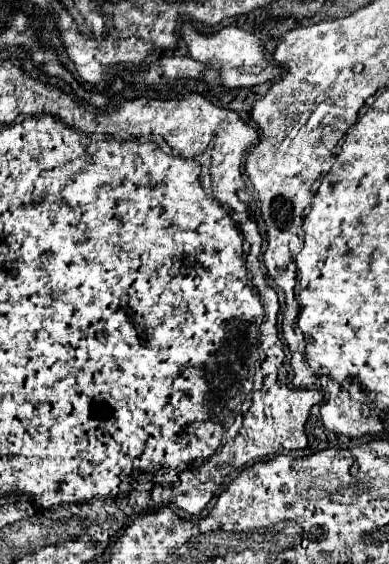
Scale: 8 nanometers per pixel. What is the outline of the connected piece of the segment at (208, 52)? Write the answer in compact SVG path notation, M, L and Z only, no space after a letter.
M185 22L181 26L181 38L187 44L189 56L197 62L203 62L205 66L217 70L221 76L221 84L227 88L241 88L241 86L257 86L263 84L267 80L273 80L279 76L279 66L271 66L265 60L263 54L263 44L259 42L259 38L255 38L253 34L237 28L237 26L225 26L217 32L211 34L201 34L197 32L189 22Z

